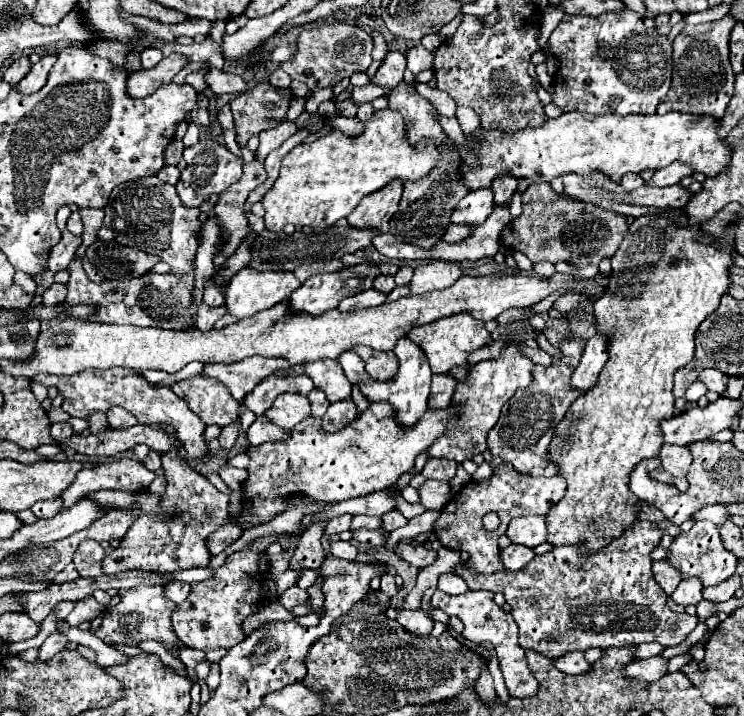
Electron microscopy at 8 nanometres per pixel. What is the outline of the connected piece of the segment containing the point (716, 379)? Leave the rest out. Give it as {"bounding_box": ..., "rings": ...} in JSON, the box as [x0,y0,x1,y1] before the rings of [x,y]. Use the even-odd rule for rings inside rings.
{"bounding_box":[698,370,728,396],"rings":[[[702,370],[698,380],[702,380],[710,390],[714,390],[718,396],[724,396],[726,392],[726,382],[728,382],[728,376],[722,374],[720,370]]]}

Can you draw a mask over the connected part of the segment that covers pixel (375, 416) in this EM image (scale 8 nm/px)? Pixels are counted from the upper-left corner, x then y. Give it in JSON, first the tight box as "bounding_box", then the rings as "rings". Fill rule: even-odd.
{"bounding_box":[236,402,458,526],"rings":[[[378,402],[378,404],[370,404],[366,412],[362,412],[354,422],[350,422],[342,430],[334,434],[326,434],[326,430],[322,430],[322,420],[308,416],[306,420],[302,420],[298,426],[292,428],[290,438],[286,438],[286,442],[266,442],[246,450],[246,454],[250,456],[250,464],[246,466],[248,476],[242,484],[244,486],[242,512],[238,514],[240,520],[236,520],[236,524],[244,522],[244,524],[260,526],[270,522],[272,518],[288,510],[290,506],[288,496],[304,496],[314,502],[342,502],[348,498],[358,498],[390,488],[404,472],[410,472],[414,468],[414,458],[420,452],[428,450],[436,438],[440,438],[448,428],[456,424],[456,420],[458,420],[456,410],[452,406],[444,410],[426,410],[420,422],[412,430],[406,430],[396,422],[392,406],[388,402]]]}

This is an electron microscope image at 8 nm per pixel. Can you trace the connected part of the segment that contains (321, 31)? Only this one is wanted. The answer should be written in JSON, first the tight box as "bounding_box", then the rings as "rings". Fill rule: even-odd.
{"bounding_box":[280,24,374,92],"rings":[[[324,24],[314,28],[304,28],[298,36],[298,50],[292,60],[280,64],[280,68],[290,74],[290,78],[304,82],[312,92],[316,88],[332,88],[354,72],[366,72],[374,62],[372,58],[372,36],[354,24]]]}

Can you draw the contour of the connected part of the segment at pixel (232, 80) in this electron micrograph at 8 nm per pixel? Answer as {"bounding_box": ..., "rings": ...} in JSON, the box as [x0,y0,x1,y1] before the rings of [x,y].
{"bounding_box":[206,68,246,94],"rings":[[[218,68],[206,72],[206,84],[214,94],[242,94],[246,92],[246,82],[236,74],[226,74]]]}

